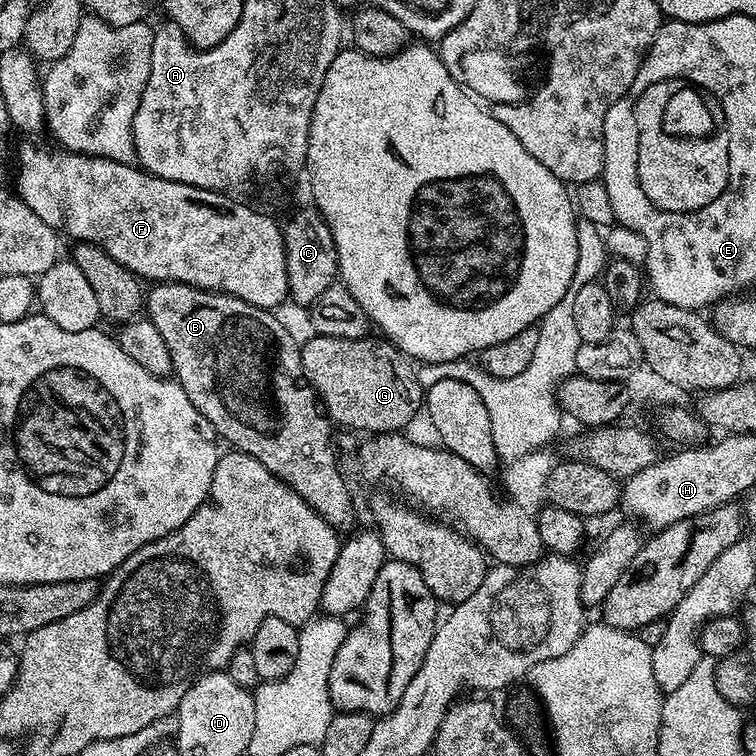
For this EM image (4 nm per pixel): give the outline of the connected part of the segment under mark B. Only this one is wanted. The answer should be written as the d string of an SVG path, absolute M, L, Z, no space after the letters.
M156 282L146 292L146 319L158 328L166 342L172 363L171 375L186 390L186 398L194 402L194 410L210 422L217 437L229 440L231 447L245 452L288 484L332 528L343 530L356 524L352 496L342 473L336 469L332 453L334 425L328 419L320 398L304 376L300 344L284 329L282 321L269 309L250 306L242 298L189 284Z

